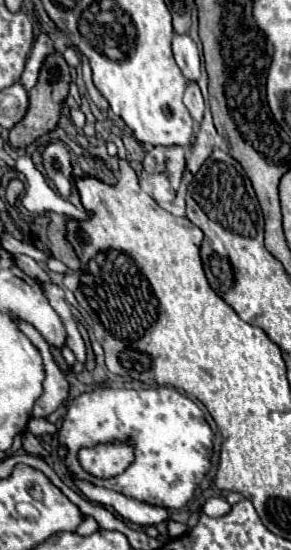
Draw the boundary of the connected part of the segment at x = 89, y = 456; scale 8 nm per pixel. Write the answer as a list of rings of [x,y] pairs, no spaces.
[[[125,443],[99,445],[91,449],[83,449],[79,453],[79,461],[85,471],[95,477],[115,477],[123,473],[133,459],[133,451]]]

